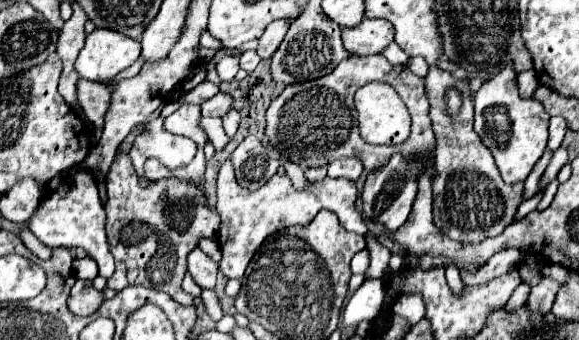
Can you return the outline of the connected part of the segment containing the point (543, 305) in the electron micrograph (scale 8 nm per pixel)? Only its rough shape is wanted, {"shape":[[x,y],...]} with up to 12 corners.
{"shape":[[550,278],[530,290],[524,308],[550,314],[559,284]]}

